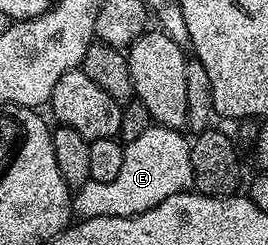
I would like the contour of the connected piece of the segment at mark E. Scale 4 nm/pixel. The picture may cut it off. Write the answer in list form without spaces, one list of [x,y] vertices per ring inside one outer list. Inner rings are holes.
[[[149,126],[131,144],[124,147],[124,162],[120,174],[112,182],[90,179],[72,196],[72,212],[78,220],[91,220],[105,216],[139,216],[181,192],[194,188],[192,158],[189,139],[182,137],[177,128]]]

